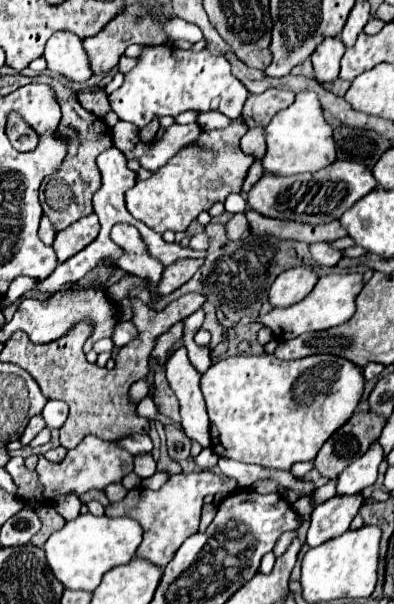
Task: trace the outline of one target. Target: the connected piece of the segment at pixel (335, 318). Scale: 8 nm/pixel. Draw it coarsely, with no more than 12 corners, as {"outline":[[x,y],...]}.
{"outline":[[360,273],[324,275],[310,295],[258,321],[276,339],[324,331],[354,315]]}

